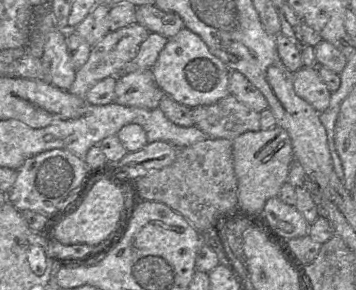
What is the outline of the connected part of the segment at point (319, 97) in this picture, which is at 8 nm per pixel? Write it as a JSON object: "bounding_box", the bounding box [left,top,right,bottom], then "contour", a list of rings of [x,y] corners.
{"bounding_box":[293,66,331,113],"contour":[[[303,66],[294,72],[293,85],[295,93],[318,113],[328,108],[331,92],[319,76],[317,68]]]}

